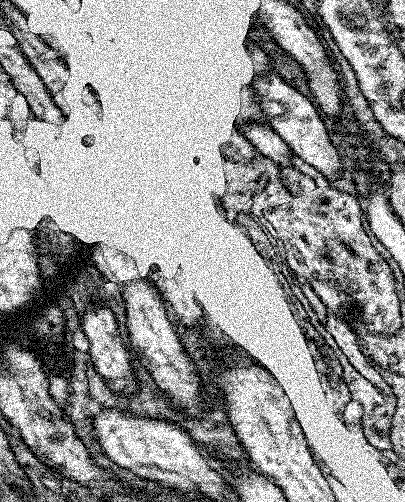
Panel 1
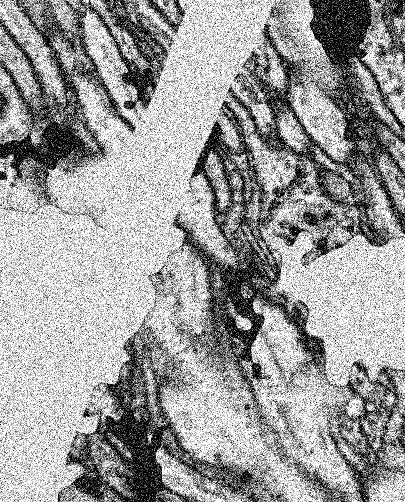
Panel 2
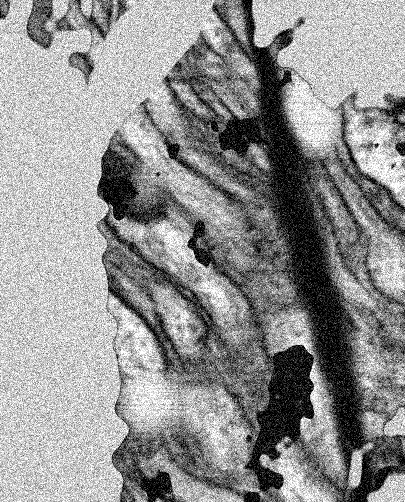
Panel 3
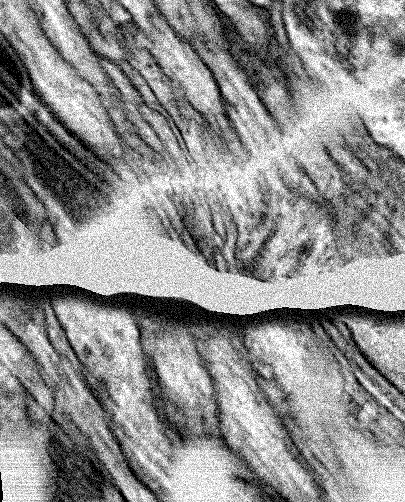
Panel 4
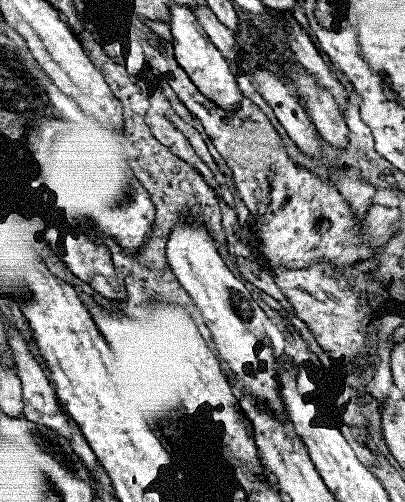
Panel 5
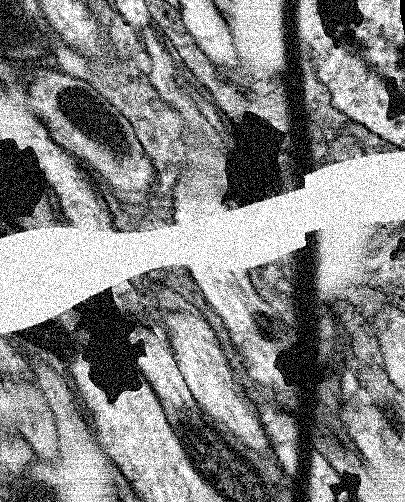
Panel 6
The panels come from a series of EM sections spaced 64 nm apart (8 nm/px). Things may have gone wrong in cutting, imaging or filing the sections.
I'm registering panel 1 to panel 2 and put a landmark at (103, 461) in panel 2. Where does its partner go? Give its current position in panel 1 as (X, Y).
(26, 468)

